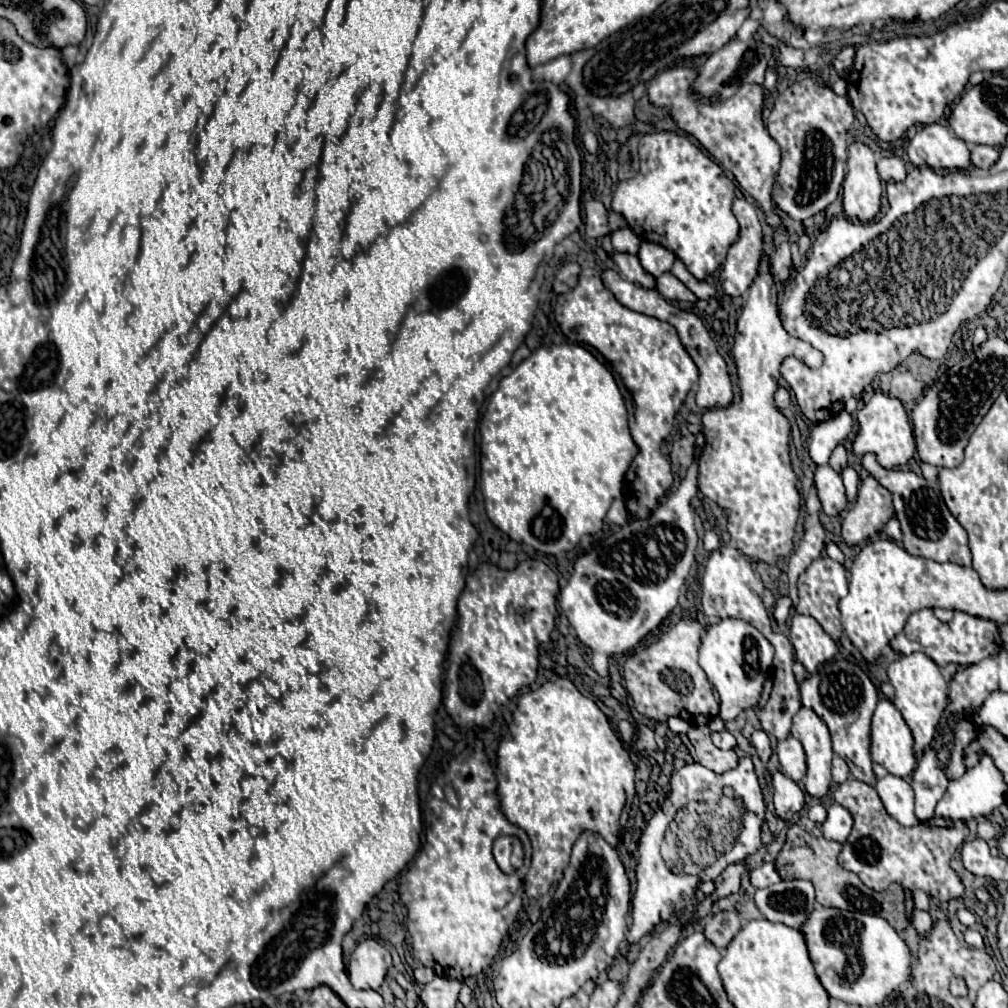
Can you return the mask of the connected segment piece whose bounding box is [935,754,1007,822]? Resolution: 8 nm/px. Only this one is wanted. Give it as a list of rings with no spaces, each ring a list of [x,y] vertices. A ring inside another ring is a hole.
[[[983,754],[979,766],[969,768],[959,780],[949,782],[945,796],[939,800],[939,804],[935,808],[935,816],[943,816],[943,818],[951,818],[951,820],[963,820],[963,822],[967,822],[971,818],[979,820],[979,818],[991,814],[1003,802],[1007,802],[1007,784],[1003,780],[1003,776],[999,774],[999,770],[995,768],[993,760]]]

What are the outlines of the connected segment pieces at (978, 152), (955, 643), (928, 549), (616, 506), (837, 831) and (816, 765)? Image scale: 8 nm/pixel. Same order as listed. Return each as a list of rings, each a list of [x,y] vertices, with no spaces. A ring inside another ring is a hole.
[[[971,144],[971,162],[977,168],[991,168],[999,160],[999,150],[993,146],[981,146],[981,144]]]
[[[919,610],[911,614],[907,620],[907,626],[893,638],[893,648],[899,650],[901,654],[913,654],[913,652],[923,652],[927,654],[935,664],[945,666],[949,662],[955,664],[977,664],[987,656],[995,656],[999,652],[999,628],[991,620],[975,618],[965,612],[955,612],[953,618],[945,624],[935,618],[933,610]]]
[[[875,454],[863,456],[863,468],[893,494],[895,514],[897,514],[897,520],[899,520],[901,532],[903,532],[903,546],[909,554],[931,558],[935,562],[951,562],[951,564],[971,566],[967,532],[957,522],[957,518],[947,510],[937,482],[927,482],[923,476],[917,476],[915,472],[887,470],[887,468],[879,466]]]
[[[615,500],[609,508],[609,514],[607,518],[615,524],[625,524],[629,520],[629,514],[627,514],[627,508],[625,508],[625,502],[623,500]]]
[[[833,804],[827,810],[827,820],[821,824],[823,836],[835,842],[845,842],[847,836],[851,834],[851,828],[853,828],[853,816],[839,804]]]
[[[801,708],[791,726],[791,734],[803,744],[807,754],[807,774],[803,788],[809,796],[823,798],[831,786],[831,738],[823,720],[811,710]]]

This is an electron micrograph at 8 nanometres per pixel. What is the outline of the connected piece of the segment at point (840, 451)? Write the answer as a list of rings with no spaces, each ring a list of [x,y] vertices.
[[[841,444],[833,450],[833,454],[831,454],[831,458],[829,458],[829,466],[831,466],[833,470],[837,470],[837,472],[841,472],[841,468],[847,466],[847,450],[845,450]]]

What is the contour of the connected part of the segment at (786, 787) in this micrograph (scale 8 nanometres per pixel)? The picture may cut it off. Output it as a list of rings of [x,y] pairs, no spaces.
[[[781,772],[773,774],[773,804],[781,820],[789,822],[793,814],[797,814],[803,808],[803,800],[805,792],[799,788],[797,782],[793,782]]]

